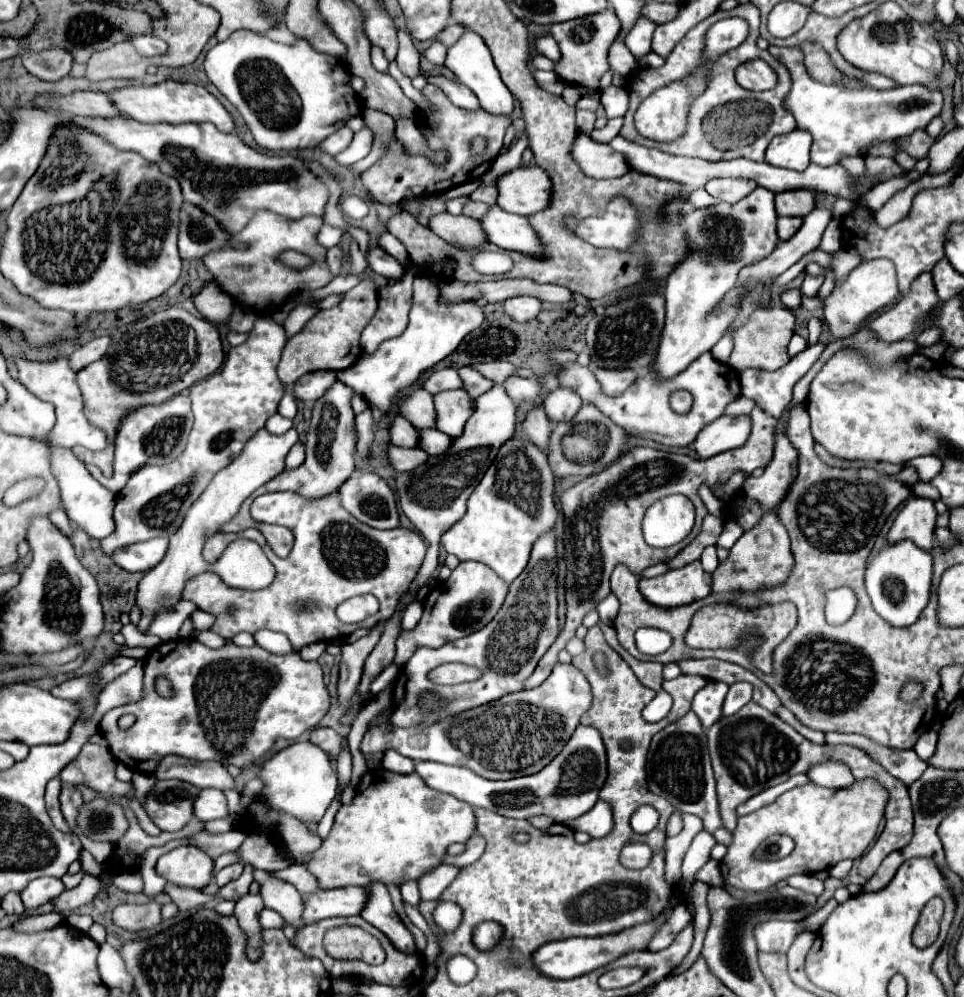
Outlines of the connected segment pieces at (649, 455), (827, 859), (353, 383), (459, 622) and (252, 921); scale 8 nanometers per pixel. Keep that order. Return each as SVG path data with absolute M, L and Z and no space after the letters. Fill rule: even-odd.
M754 407L750 417L752 417L750 439L746 441L746 445L742 445L738 449L724 451L710 459L690 459L688 455L676 455L676 453L656 451L656 449L648 449L648 447L636 447L636 449L628 451L626 455L622 455L616 463L612 463L604 471L600 471L592 477L586 477L584 481L576 483L574 487L566 489L560 495L560 503L562 503L564 517L566 517L566 531L564 531L564 549L566 549L564 557L566 557L566 567L568 567L568 573L566 573L566 607L568 607L566 625L564 625L562 633L558 635L558 639L552 643L552 647L544 653L544 657L540 659L534 673L526 679L524 689L538 687L550 675L552 667L558 661L558 651L564 649L564 645L570 637L574 637L578 625L582 623L582 617L588 611L592 611L598 605L598 601L604 599L604 595L610 593L610 575L618 563L626 565L634 574L640 575L642 569L650 567L654 563L660 563L666 557L674 557L696 537L696 533L700 531L702 519L708 515L706 505L702 503L702 499L698 495L700 485L708 485L710 489L720 487L720 483L724 485L726 479L729 479L734 471L732 463L736 463L736 471L744 471L746 475L750 475L754 469L766 467L772 461L778 419L764 413L760 407ZM672 493L682 493L694 503L696 525L690 531L690 535L674 547L668 547L668 549L650 547L650 545L646 545L646 541L642 537L644 513L652 503L656 503L658 499L668 497Z
M858 779L848 789L826 789L814 783L796 787L780 795L774 803L738 817L738 825L728 845L728 853L722 859L720 871L726 887L742 891L768 891L780 879L788 879L794 873L816 873L830 869L842 859L858 859L870 847L878 833L878 825L884 817L888 803L888 791L876 779ZM770 835L788 835L794 839L794 853L778 861L760 861L752 855L762 841Z
M416 277L410 323L406 331L400 337L384 341L372 355L362 357L352 367L338 371L336 375L342 383L352 387L364 399L376 403L380 411L386 413L390 405L396 403L402 389L410 387L420 377L422 371L434 367L438 361L448 357L470 331L482 325L482 321L484 321L484 311L476 299L446 303L436 283L432 283L426 277Z
M464 561L460 563L448 581L440 581L424 599L424 615L420 623L410 631L402 630L396 640L394 663L402 667L418 647L440 647L448 641L460 639L482 629L486 623L494 619L498 609L502 607L504 595L508 593L508 585L484 563Z
M246 893L236 899L236 909L234 915L240 921L240 927L248 935L248 959L256 961L260 957L260 923L258 923L258 913L264 909L264 901L260 893Z

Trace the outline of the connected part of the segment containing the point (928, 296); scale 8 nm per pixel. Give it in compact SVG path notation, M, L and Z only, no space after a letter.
M922 273L910 287L910 293L900 297L900 301L888 311L880 313L874 321L870 321L870 329L882 341L900 341L910 333L920 329L932 317L932 311L940 303L936 295L932 275Z

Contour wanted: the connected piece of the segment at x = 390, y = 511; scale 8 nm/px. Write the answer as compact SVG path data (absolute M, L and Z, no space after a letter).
M356 471L338 489L342 507L358 521L376 529L398 527L398 511L394 493L376 473Z

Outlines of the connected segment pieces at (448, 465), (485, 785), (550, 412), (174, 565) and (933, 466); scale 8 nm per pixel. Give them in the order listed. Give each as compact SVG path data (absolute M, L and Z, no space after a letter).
M494 385L490 391L486 391L478 399L474 399L474 413L466 421L464 433L460 437L452 439L452 445L450 445L448 451L444 451L444 455L432 455L424 465L418 465L414 471L410 471L410 473L398 473L396 475L396 495L398 495L398 503L400 503L402 511L404 511L404 515L410 519L410 523L416 527L416 531L430 543L428 553L426 553L426 559L424 559L424 563L422 563L422 567L418 571L418 577L412 581L412 589L422 587L434 575L434 571L438 567L440 535L448 527L452 527L452 523L456 523L464 515L468 495L474 491L476 483L480 483L484 471L494 461L500 445L514 435L514 429L516 429L516 403L512 399L508 399L508 395L506 395L506 391L504 391L502 385Z
M578 725L560 755L552 759L540 773L528 777L516 777L512 781L488 781L466 767L452 767L444 763L418 761L414 769L428 787L436 791L450 793L460 801L466 801L472 807L490 809L504 817L528 819L532 815L548 815L556 823L566 823L590 811L598 801L598 791L602 789L608 777L608 761L606 749L602 743L602 735L594 727Z
M558 387L546 395L542 405L550 421L568 421L580 409L582 399L580 395L576 395L576 391L568 387Z
M292 427L290 431L286 431L284 435L272 435L266 429L260 429L242 449L242 453L232 459L222 471L218 471L214 475L214 479L210 481L210 485L204 489L204 493L196 499L196 503L188 509L182 527L170 537L170 547L166 557L152 567L150 571L144 573L142 581L138 583L138 593L136 593L136 603L142 607L142 619L138 623L140 631L146 631L146 627L152 623L154 615L174 603L180 601L182 595L182 587L184 583L192 577L198 575L200 571L208 571L210 565L204 563L202 559L202 547L206 543L206 539L214 533L218 533L220 525L226 523L228 519L232 519L236 515L236 511L240 509L240 503L260 485L264 485L268 479L272 479L274 475L278 475L280 471L284 471L284 459L290 451L290 447L298 441L298 433Z
M916 457L916 459L910 459L904 467L914 467L922 481L930 481L940 473L942 463L936 457Z

